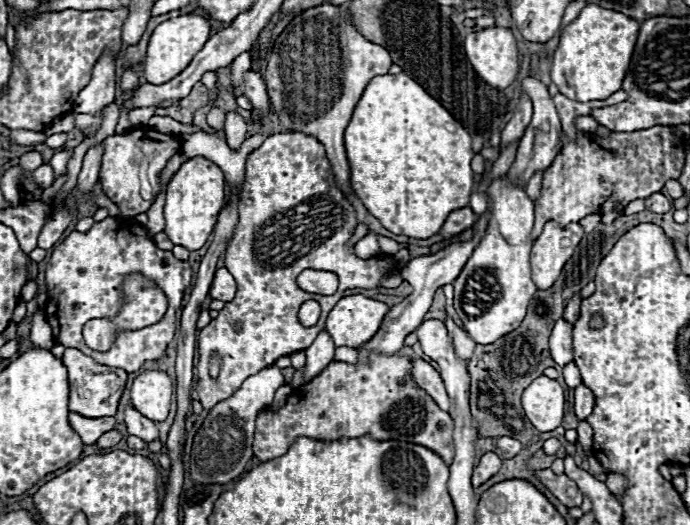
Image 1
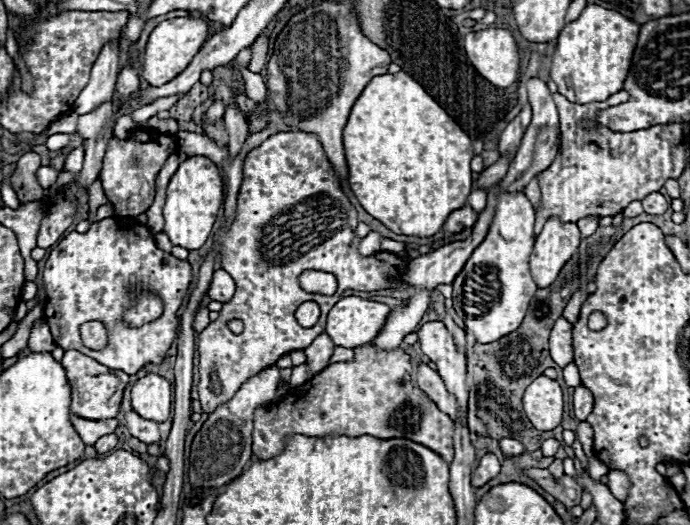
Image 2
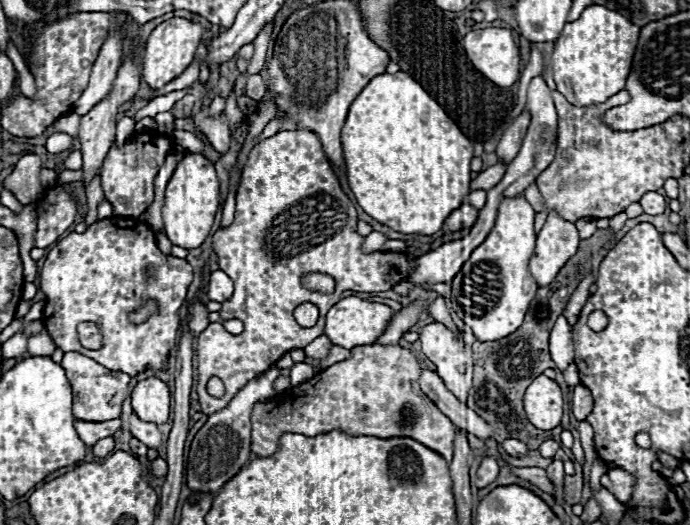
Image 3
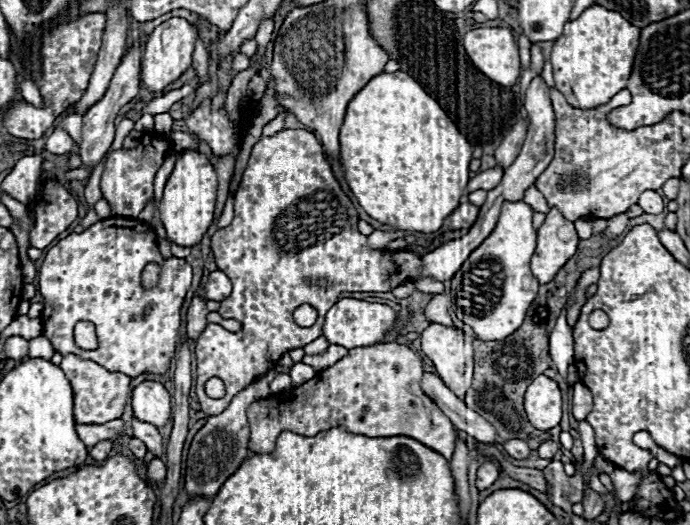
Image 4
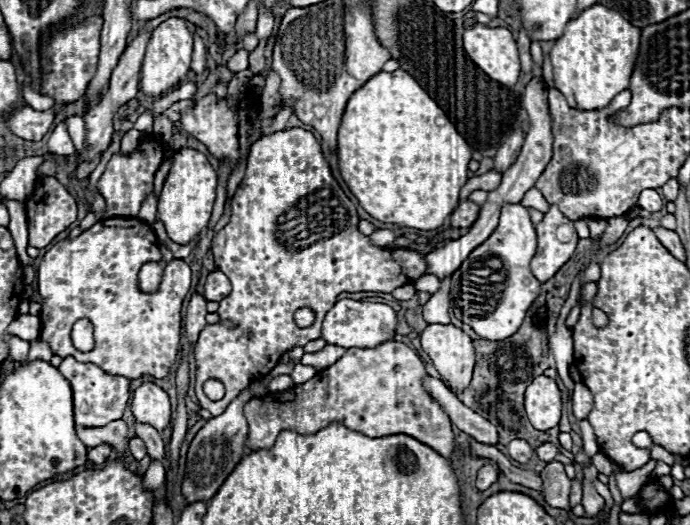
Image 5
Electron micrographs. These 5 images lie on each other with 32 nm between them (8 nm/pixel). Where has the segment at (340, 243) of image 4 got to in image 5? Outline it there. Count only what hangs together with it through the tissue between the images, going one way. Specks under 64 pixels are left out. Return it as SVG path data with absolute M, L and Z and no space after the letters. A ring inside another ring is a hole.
M302 128L280 130L262 136L252 144L246 176L240 182L232 198L230 222L214 236L212 252L218 270L232 282L232 292L220 302L218 324L208 324L194 346L196 358L196 396L204 410L218 416L224 408L252 382L264 378L280 360L284 352L294 346L304 346L320 336L322 320L326 312L336 304L336 296L342 292L392 292L394 288L416 284L426 272L424 254L408 248L384 248L370 242L370 236L358 230L358 212L350 198L342 192L338 182L330 174L330 166L320 150L316 136ZM300 308L310 308L316 318L308 328L298 328L294 324L294 312ZM224 322L236 324L234 328L224 326ZM208 378L216 378L224 384L226 396L212 402L204 396L202 384Z

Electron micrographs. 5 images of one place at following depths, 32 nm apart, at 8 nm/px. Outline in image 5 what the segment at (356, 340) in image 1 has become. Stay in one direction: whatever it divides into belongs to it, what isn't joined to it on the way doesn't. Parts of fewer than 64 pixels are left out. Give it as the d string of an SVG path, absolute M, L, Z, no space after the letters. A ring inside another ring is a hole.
M340 300L326 314L322 324L322 340L340 348L376 348L394 338L398 328L398 314L380 302L358 302L358 300Z

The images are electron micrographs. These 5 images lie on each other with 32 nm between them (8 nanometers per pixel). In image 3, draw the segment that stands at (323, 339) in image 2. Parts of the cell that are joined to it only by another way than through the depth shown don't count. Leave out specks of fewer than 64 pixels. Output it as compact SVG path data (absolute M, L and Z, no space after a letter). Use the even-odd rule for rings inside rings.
M318 336L312 344L304 348L304 352L305 355L310 356L310 358L322 358L322 356L328 354L330 346L332 346L332 342L330 342L326 336Z

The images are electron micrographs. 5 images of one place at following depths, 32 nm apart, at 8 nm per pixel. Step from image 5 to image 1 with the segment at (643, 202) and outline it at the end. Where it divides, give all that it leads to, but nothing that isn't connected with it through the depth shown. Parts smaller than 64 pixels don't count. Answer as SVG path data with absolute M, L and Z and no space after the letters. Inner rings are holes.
M656 192L656 194L652 194L652 196L648 196L648 198L644 200L644 206L646 206L646 210L650 210L650 212L664 214L664 212L668 212L668 210L672 208L672 200L666 198L664 194Z

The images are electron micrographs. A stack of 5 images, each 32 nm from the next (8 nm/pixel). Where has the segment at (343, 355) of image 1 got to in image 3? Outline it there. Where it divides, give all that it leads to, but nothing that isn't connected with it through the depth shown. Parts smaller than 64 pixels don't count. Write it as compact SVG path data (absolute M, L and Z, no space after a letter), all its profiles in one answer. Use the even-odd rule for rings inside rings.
M332 346L326 358L322 358L322 360L306 358L304 362L306 362L306 364L314 364L314 366L320 366L320 368L328 368L328 366L332 366L332 364L340 362L340 360L346 360L348 356L350 356L350 352L348 352L346 348L342 348L342 346Z

